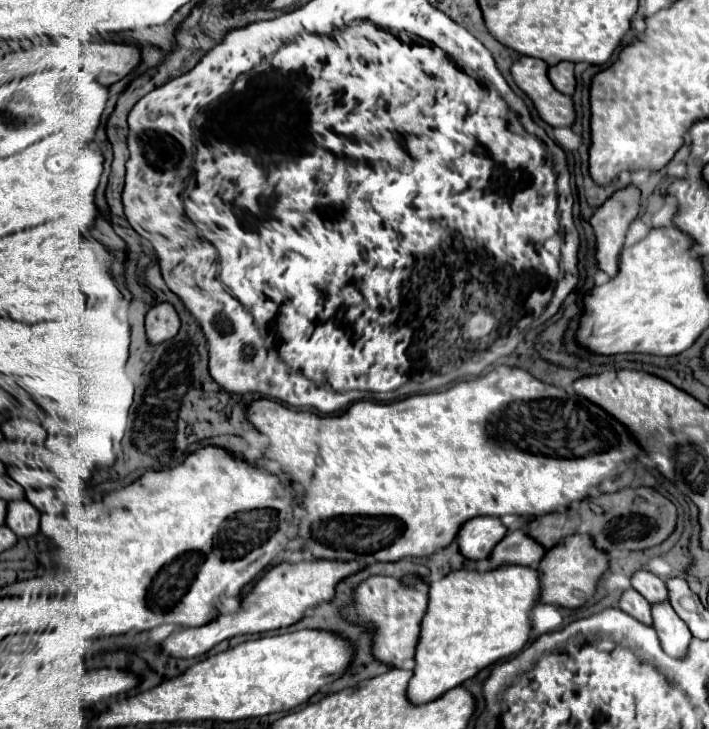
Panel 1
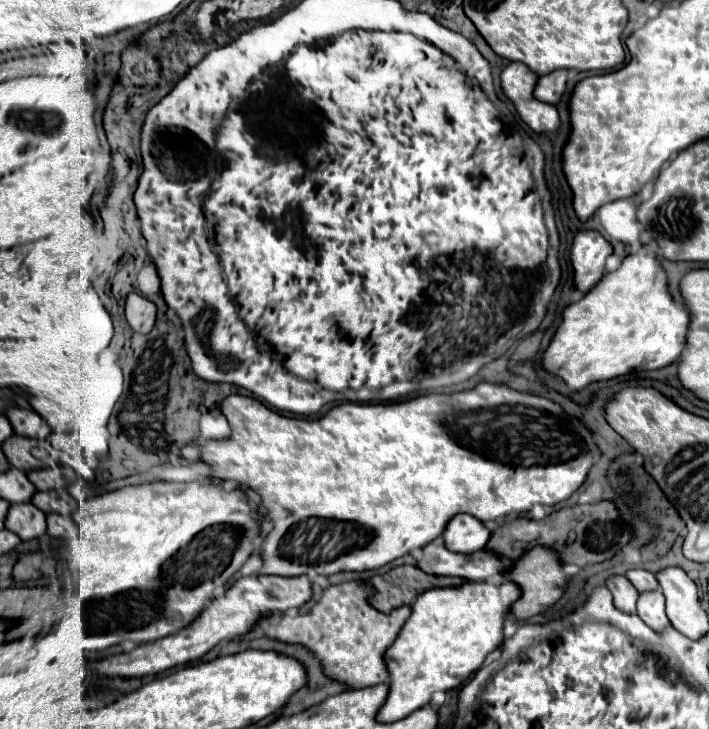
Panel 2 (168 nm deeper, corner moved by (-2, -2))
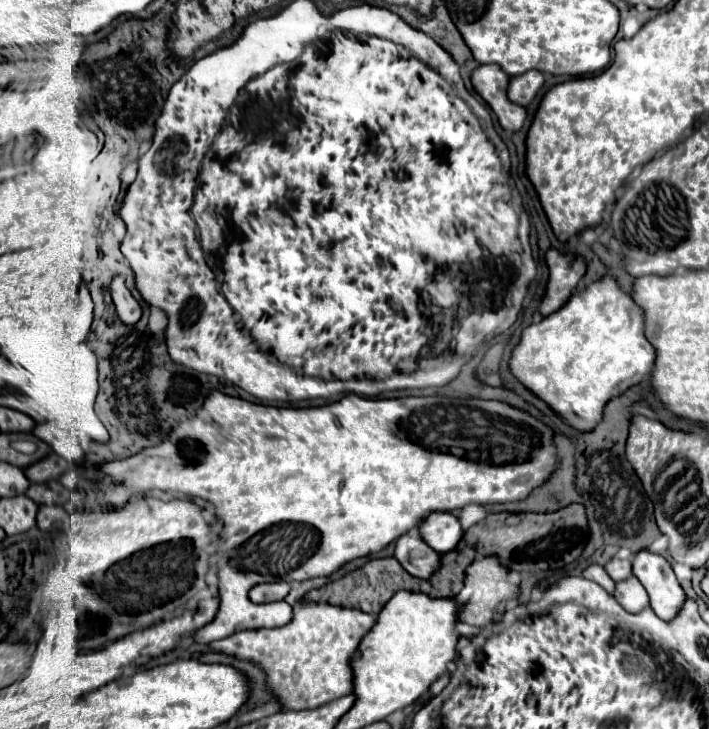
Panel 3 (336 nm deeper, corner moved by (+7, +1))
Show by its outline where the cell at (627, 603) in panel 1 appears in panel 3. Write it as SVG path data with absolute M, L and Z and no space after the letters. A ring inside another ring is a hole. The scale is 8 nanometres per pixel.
M588 565L582 573L582 577L598 583L600 587L604 587L608 593L614 593L614 581L608 577L608 573L604 571L602 565Z

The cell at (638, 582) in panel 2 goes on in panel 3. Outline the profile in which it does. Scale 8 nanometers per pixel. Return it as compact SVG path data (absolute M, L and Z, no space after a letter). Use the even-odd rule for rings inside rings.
M610 559L606 565L604 565L606 573L614 579L614 581L622 581L626 577L632 575L632 563L630 561L624 561L624 559Z

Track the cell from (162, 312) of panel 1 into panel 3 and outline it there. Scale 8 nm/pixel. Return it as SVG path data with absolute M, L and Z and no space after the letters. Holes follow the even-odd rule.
M120 275L112 277L112 281L110 281L110 293L112 293L112 301L116 305L116 313L122 319L122 323L134 325L142 317L142 307L132 297L132 293L126 289L124 279Z

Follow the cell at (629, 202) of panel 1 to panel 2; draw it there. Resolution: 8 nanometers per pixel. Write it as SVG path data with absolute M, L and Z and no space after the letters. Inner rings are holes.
M581 230L571 246L571 262L575 268L575 286L581 292L589 292L605 270L605 260L613 252L609 240L597 230Z

